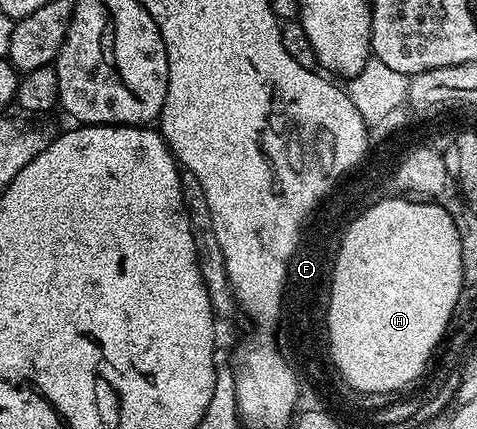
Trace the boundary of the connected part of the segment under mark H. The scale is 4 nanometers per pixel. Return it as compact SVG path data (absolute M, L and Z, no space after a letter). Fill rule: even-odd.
M405 198L406 200L382 200L379 204L371 203L365 211L356 218L354 223L353 231L345 235L346 245L342 249L341 260L338 264L338 275L337 283L334 285L334 301L333 301L333 312L331 312L331 327L333 329L333 340L334 340L334 352L337 353L338 363L342 364L342 371L346 372L346 376L350 380L354 381L354 384L358 385L360 388L369 389L383 389L389 394L394 394L397 388L406 388L414 379L418 380L422 376L420 369L423 368L423 361L426 360L427 352L430 352L431 344L438 338L438 334L442 330L442 326L446 323L447 312L450 312L450 307L454 302L455 292L458 292L458 281L459 281L459 263L458 263L458 244L455 239L457 234L456 226L452 218L450 217L449 211L445 207L439 204L431 204L429 202L419 202L414 198Z

